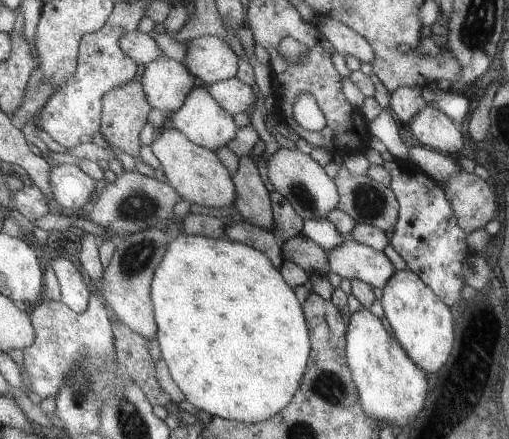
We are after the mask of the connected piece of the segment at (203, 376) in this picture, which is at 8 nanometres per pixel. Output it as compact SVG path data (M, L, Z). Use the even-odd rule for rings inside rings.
M176 230L174 239L168 244L164 260L156 272L156 278L152 280L152 309L157 325L156 338L163 360L167 363L173 380L185 394L186 401L195 406L197 410L203 410L212 416L227 420L256 423L273 418L292 402L305 374L308 360L311 358L311 329L307 326L302 305L293 293L293 289L287 285L279 269L263 252L248 244L231 242L226 238L212 239L201 235L187 235Z

